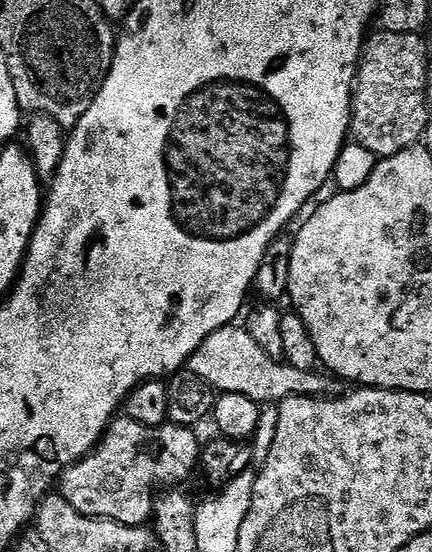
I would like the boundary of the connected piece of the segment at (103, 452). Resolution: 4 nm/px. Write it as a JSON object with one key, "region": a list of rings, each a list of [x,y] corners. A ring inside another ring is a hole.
{"region":[[[116,417],[107,426],[107,434],[95,446],[95,450],[89,452],[81,462],[64,470],[57,483],[58,494],[63,495],[65,501],[77,509],[77,513],[112,519],[130,527],[142,527],[154,516],[160,492],[172,485],[183,485],[194,473],[195,467],[197,471],[200,466],[201,442],[193,432],[195,431],[190,426],[179,426],[170,421],[162,427],[150,427],[126,417]]]}

